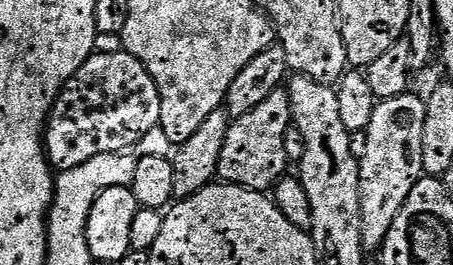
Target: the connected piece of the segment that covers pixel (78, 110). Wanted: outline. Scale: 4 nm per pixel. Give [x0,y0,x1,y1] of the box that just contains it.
[45,49,161,172]

